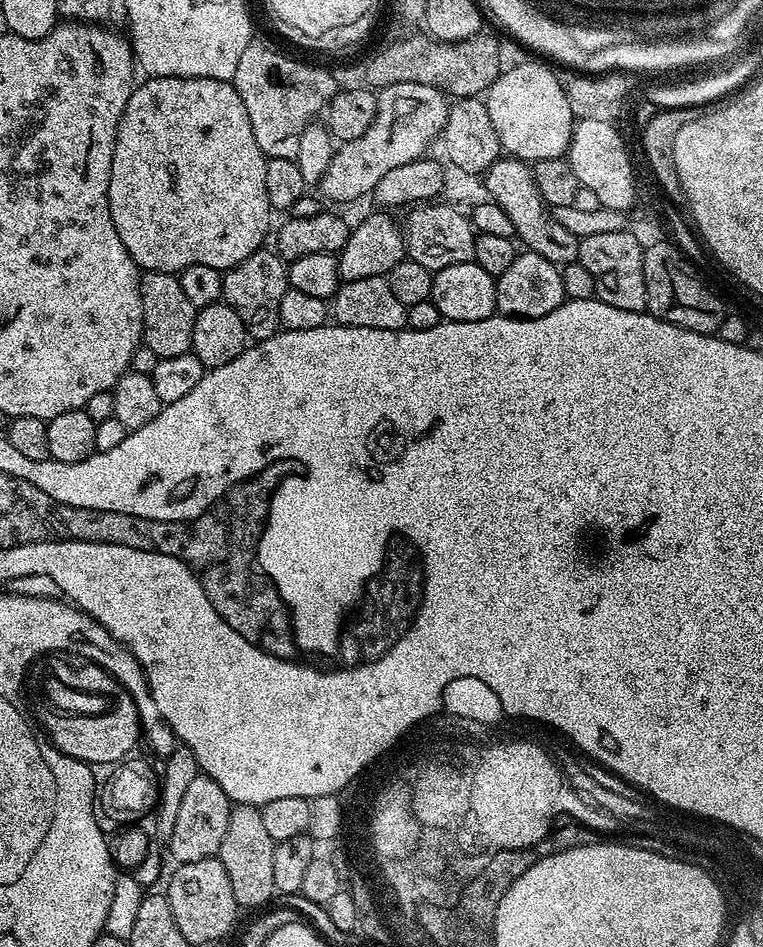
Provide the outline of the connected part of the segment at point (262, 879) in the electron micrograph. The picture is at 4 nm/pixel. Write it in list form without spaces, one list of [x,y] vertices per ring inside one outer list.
[[[233,803],[230,810],[230,822],[226,826],[226,838],[222,838],[222,846],[218,859],[226,866],[226,874],[230,877],[230,890],[234,890],[234,898],[241,909],[263,909],[271,896],[277,895],[274,886],[274,841],[262,823],[260,808],[255,804]]]

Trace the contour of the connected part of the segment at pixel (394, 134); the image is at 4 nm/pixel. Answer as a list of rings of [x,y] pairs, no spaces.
[[[401,82],[379,89],[374,120],[366,134],[345,140],[337,147],[326,174],[320,179],[319,195],[325,201],[360,200],[367,192],[375,193],[378,178],[394,170],[394,166],[406,166],[406,162],[419,160],[427,153],[424,151],[431,146],[432,139],[443,133],[449,103],[449,97],[439,89],[418,82]]]

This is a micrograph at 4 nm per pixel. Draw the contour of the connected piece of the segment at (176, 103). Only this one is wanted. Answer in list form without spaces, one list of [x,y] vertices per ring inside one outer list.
[[[154,76],[137,83],[126,102],[126,110],[120,119],[116,131],[114,158],[110,170],[110,218],[114,218],[114,230],[118,230],[118,238],[122,238],[122,246],[130,254],[130,258],[144,272],[171,272],[178,274],[186,270],[186,266],[214,266],[227,270],[238,266],[250,254],[261,251],[265,247],[264,239],[269,239],[268,223],[274,217],[274,210],[266,198],[266,166],[269,159],[264,155],[258,142],[254,142],[254,130],[250,130],[250,114],[246,114],[246,106],[242,106],[242,98],[238,90],[227,80],[214,78],[198,78],[197,76]]]

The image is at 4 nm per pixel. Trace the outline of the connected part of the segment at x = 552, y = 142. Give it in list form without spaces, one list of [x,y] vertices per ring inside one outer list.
[[[516,64],[513,68],[505,67],[487,88],[486,103],[490,110],[490,122],[494,122],[494,130],[498,130],[501,149],[509,157],[531,162],[542,158],[563,157],[567,153],[572,142],[574,113],[553,69],[548,69],[544,64]]]

